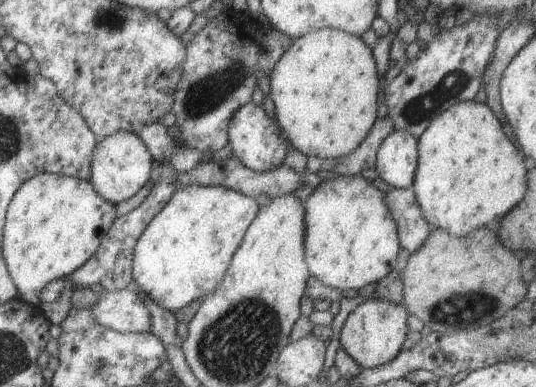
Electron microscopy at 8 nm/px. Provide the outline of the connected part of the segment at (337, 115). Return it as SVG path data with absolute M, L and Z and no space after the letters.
M321 28L299 36L292 40L287 51L277 59L277 63L273 65L273 69L271 69L268 78L269 95L275 110L274 121L282 131L284 137L290 143L291 147L297 149L297 151L300 151L303 155L306 155L307 158L309 156L315 156L320 158L337 159L337 157L347 155L347 153L353 151L357 147L358 143L363 141L363 138L369 133L369 129L371 129L371 126L375 123L375 111L378 106L377 95L379 95L380 81L377 77L376 65L371 50L365 45L365 43L363 43L363 41L361 41L361 38L356 35L351 35L346 31L335 28Z

